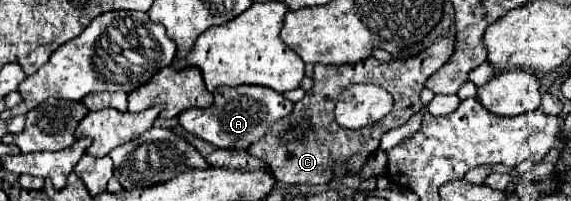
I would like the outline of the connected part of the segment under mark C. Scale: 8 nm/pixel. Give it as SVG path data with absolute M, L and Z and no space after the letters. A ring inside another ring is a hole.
M444 36L436 38L426 50L420 54L406 58L406 60L390 60L390 62L380 62L374 56L356 62L356 64L344 64L344 66L324 66L316 64L314 66L314 76L312 76L312 90L306 92L306 96L294 104L294 110L290 116L284 116L278 120L276 126L270 128L260 140L248 146L248 154L264 160L270 170L274 172L276 180L288 182L288 184L328 184L330 180L338 180L344 176L354 176L362 164L368 160L372 152L378 150L380 136L392 128L398 128L408 122L408 118L422 108L420 92L424 88L424 82L432 72L442 68L450 54L454 52L456 40L454 36ZM354 84L374 84L382 86L386 92L392 94L394 106L388 116L384 116L380 122L374 122L372 126L358 128L358 130L348 130L336 124L334 120L334 108L340 98L340 94ZM302 118L308 118L312 122L312 128L308 130L306 138L300 142L292 144L280 144L280 130L286 130L286 126L298 124Z

